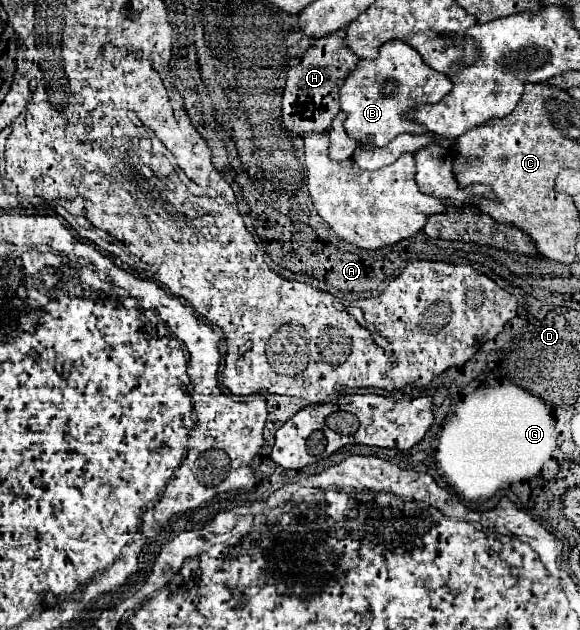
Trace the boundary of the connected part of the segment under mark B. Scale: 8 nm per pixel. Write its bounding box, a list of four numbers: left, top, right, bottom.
[341,40,451,146]

